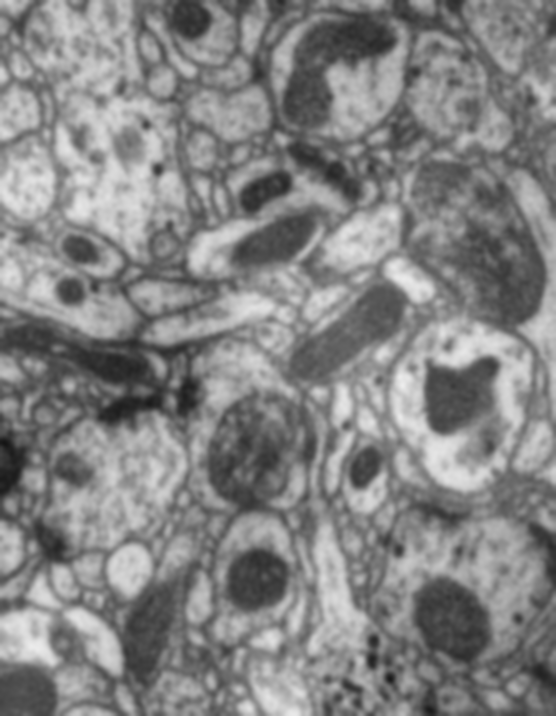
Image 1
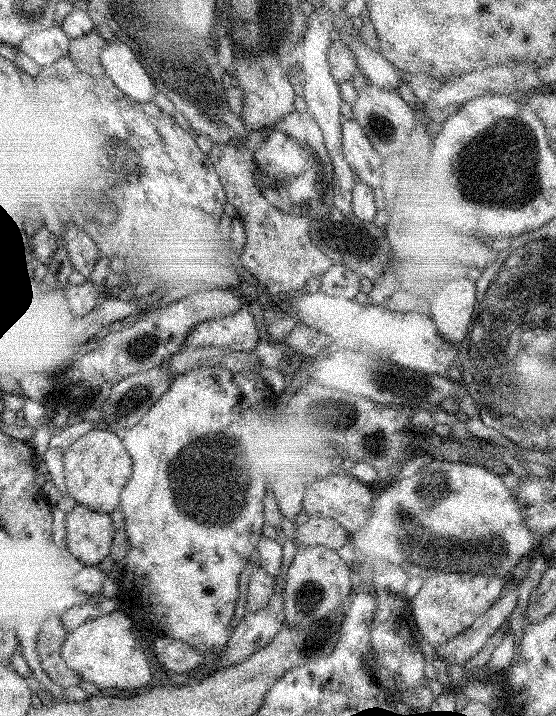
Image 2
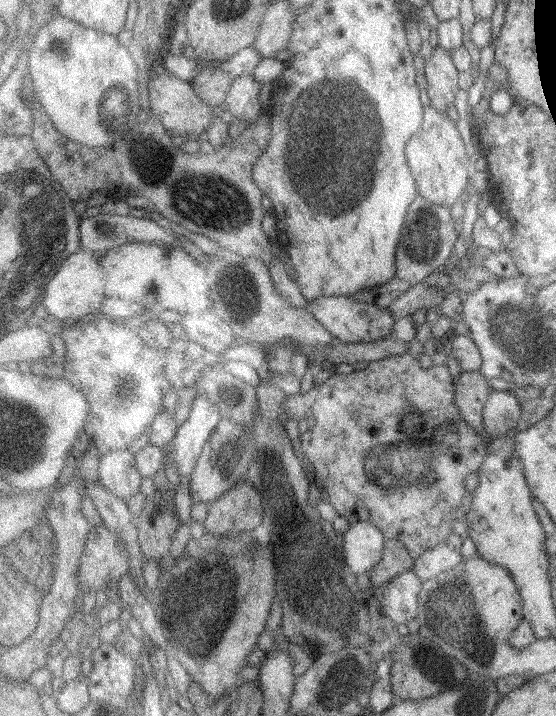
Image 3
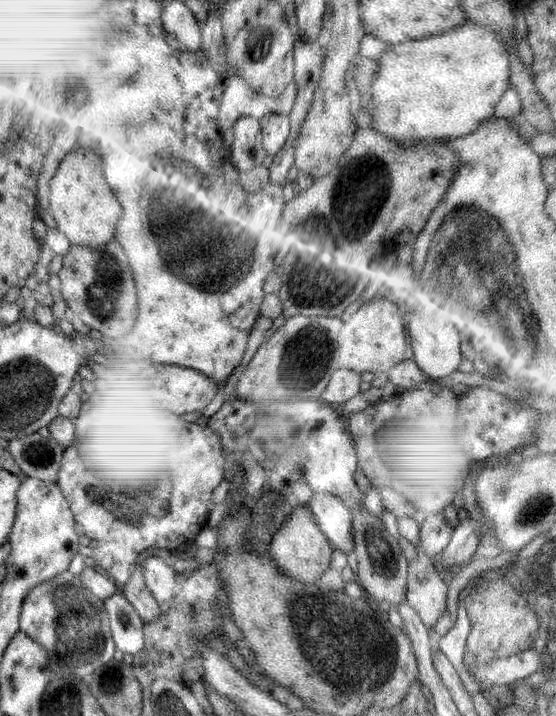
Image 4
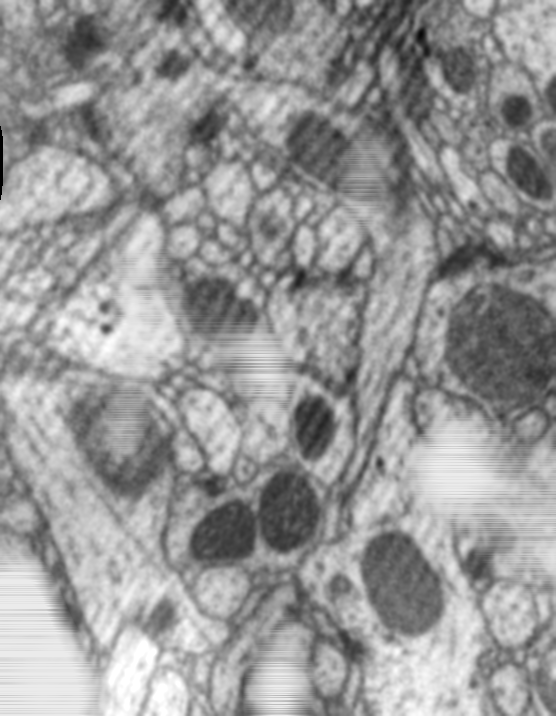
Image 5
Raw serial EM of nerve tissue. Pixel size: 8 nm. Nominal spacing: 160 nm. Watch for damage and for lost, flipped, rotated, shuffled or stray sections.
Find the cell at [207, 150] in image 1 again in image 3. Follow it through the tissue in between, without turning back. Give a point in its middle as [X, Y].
[242, 100]

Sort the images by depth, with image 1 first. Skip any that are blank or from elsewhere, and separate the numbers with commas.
1, 2, 3, 4, 5

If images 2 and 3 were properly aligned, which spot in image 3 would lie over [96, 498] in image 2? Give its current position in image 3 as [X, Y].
[436, 135]

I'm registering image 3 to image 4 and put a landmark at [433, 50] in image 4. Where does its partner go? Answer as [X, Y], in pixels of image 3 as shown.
[85, 33]

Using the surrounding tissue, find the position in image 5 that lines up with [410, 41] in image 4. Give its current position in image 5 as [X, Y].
[159, 669]

